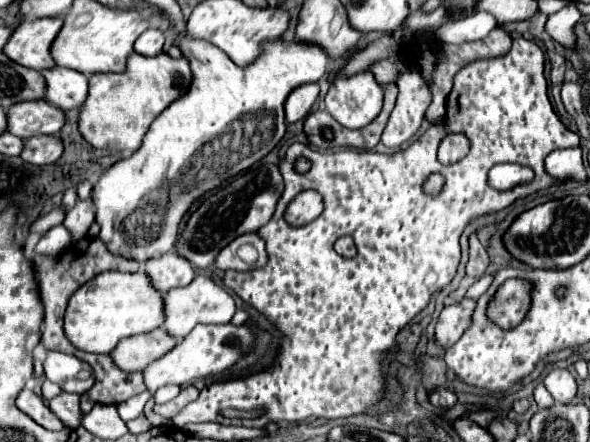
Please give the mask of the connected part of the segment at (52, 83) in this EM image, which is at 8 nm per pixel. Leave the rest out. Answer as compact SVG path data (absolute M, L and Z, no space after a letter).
M54 67L48 71L40 71L46 79L46 101L70 111L84 105L88 95L88 77L74 69Z

